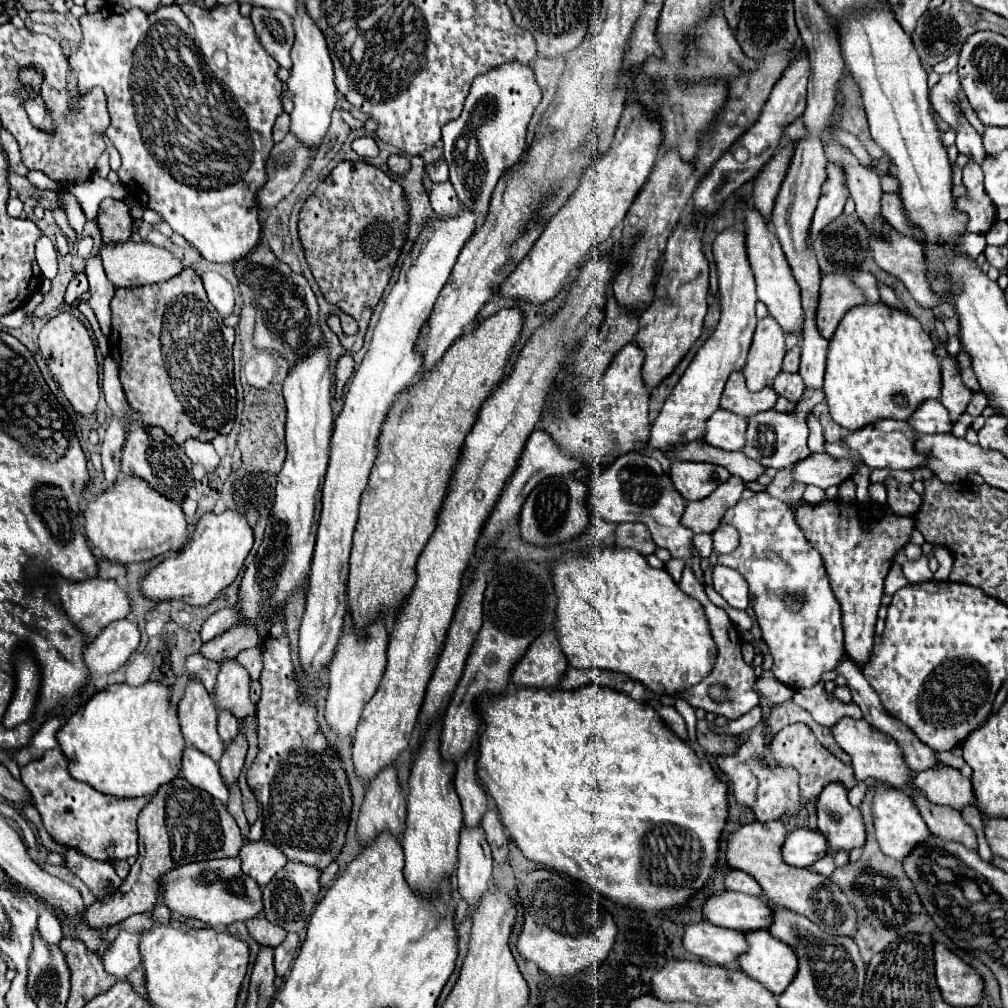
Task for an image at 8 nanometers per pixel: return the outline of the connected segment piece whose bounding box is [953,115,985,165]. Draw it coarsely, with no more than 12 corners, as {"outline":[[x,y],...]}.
{"outline":[[963,115],[955,145],[959,153],[971,161],[983,165],[985,149],[981,135]]}

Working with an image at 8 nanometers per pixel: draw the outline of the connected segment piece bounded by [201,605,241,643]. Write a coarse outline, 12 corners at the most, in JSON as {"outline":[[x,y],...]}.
{"outline":[[237,605],[213,613],[201,627],[203,643],[239,623]]}

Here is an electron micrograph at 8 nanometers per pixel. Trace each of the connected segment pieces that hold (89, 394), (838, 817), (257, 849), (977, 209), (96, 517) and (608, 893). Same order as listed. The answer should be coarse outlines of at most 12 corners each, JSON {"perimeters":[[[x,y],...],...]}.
{"perimeters":[[[67,309],[39,347],[81,415],[99,401],[99,365],[85,323]],[[843,783],[817,797],[817,827],[831,849],[865,845],[859,807]],[[267,839],[239,849],[243,871],[261,887],[287,863]],[[963,169],[965,197],[957,211],[969,217],[967,231],[987,233],[997,207],[983,191],[983,177]],[[119,479],[85,509],[85,533],[111,563],[181,551],[177,503]],[[605,687],[481,699],[521,853],[641,911],[713,875],[727,783]]]}

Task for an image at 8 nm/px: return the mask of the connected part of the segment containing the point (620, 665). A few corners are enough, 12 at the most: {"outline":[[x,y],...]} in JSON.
{"outline":[[635,549],[553,563],[571,667],[671,697],[713,671],[703,607]]}

